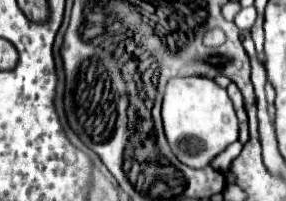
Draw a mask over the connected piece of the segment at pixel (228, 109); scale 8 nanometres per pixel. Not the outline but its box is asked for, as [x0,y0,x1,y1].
[163,77,237,167]

